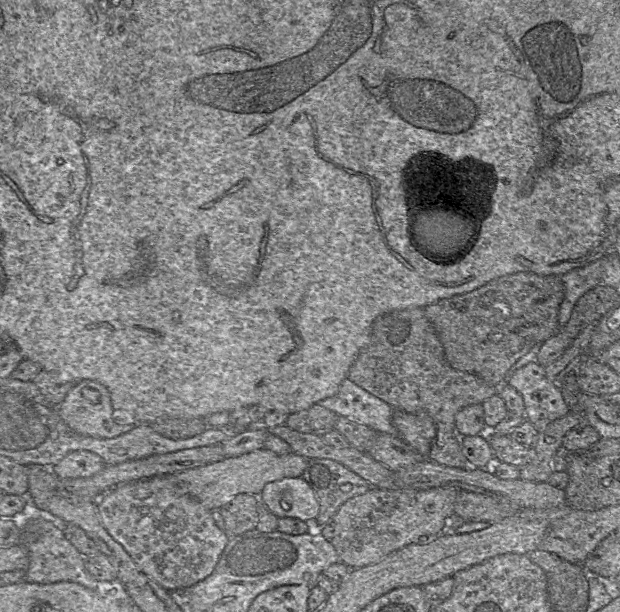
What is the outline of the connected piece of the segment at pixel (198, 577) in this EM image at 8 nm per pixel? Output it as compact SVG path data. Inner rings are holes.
M154 476L114 487L113 489L103 494L99 499L97 499L96 506L102 525L104 526L108 534L124 548L124 550L132 558L132 560L142 573L147 575L150 579L155 581L167 591L184 590L208 577L215 569L230 537L226 532L221 531L215 525L211 511L206 509L197 500L189 497L188 495L179 495L175 491L167 488L166 477Z

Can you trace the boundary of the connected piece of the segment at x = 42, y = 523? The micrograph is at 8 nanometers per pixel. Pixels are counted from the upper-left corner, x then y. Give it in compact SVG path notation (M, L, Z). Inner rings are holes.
M45 518L27 519L22 531L26 532L29 544L29 565L26 570L25 582L37 584L52 584L56 582L78 583L88 589L95 590L98 581L86 570L85 557L65 538L63 526L58 521L48 521Z

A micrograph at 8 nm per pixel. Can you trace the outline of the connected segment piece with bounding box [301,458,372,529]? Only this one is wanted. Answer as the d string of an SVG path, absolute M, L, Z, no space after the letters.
M332 459L308 460L301 477L309 484L318 499L319 514L316 520L319 529L347 500L372 488L369 481Z

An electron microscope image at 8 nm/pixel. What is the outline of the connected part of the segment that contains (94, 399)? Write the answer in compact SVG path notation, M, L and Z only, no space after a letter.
M88 379L74 383L58 407L59 415L68 427L75 433L83 436L110 439L128 433L137 427L134 424L115 423L112 419L112 411L108 389L103 384Z

